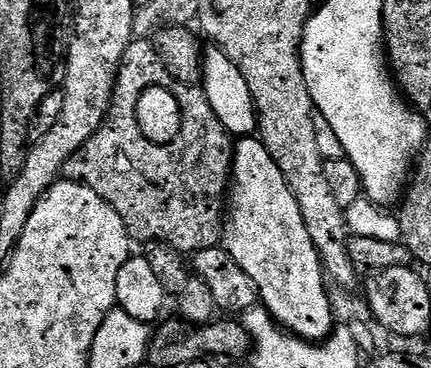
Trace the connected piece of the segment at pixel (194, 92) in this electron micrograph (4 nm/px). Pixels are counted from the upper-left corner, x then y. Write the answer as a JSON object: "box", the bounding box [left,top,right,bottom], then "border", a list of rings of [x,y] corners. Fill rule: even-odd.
{"box":[63,38,233,256],"border":[[[133,38],[126,48],[126,56],[116,74],[112,109],[98,128],[98,132],[94,132],[94,136],[90,136],[90,140],[86,140],[86,144],[82,144],[82,148],[78,148],[78,152],[74,152],[70,160],[66,160],[63,177],[102,196],[102,200],[106,200],[106,204],[110,204],[110,208],[114,208],[118,216],[122,216],[129,239],[136,241],[137,238],[140,244],[165,242],[175,250],[191,256],[197,250],[221,245],[226,221],[226,195],[229,193],[232,177],[233,149],[233,135],[228,133],[222,120],[214,116],[214,108],[210,108],[210,100],[206,100],[203,85],[182,84],[182,80],[170,76],[170,68],[162,64],[162,56],[158,56],[155,41]],[[151,86],[168,87],[180,102],[182,126],[172,143],[151,143],[139,131],[138,98]]]}

